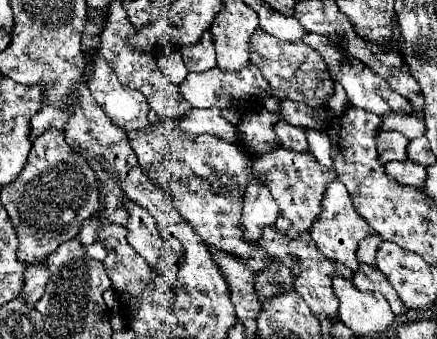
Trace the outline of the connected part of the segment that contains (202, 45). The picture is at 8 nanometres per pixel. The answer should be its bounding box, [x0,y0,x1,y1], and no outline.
[180,30,216,72]

